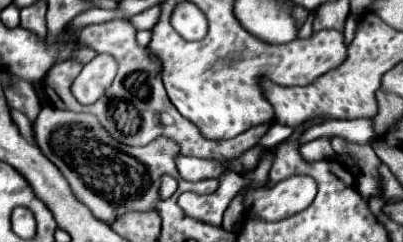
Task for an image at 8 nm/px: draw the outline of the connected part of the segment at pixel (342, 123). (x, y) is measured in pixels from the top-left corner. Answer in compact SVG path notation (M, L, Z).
M327 120L301 136L301 144L319 136L341 136L353 144L371 144L375 130L371 120Z

